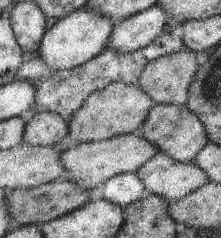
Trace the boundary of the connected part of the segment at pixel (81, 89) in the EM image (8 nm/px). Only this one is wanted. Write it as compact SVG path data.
M163 32L157 39L154 39L148 47L138 49L138 51L120 51L120 49L110 49L110 46L95 59L84 63L84 66L76 67L71 71L52 71L48 63L38 57L23 63L20 67L17 80L30 81L36 85L36 111L50 111L69 119L83 107L87 100L96 91L105 89L108 85L115 82L123 82L134 86L140 86L143 78L142 72L150 63L156 59L173 55L187 49L182 37L178 37L172 32Z

